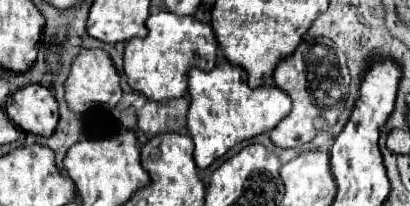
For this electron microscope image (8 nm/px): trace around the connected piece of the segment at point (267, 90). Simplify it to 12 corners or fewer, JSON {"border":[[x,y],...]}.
{"border":[[227,61],[191,69],[197,169],[275,129],[291,99]]}

